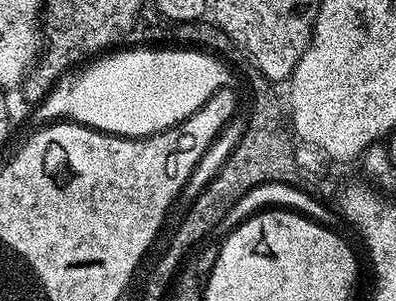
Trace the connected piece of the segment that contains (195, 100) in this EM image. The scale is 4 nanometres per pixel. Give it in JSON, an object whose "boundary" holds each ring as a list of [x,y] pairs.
{"boundary":[[[163,48],[117,50],[94,59],[82,70],[64,73],[50,94],[34,105],[25,123],[47,124],[49,130],[81,127],[135,141],[183,121],[216,90],[230,85],[229,72],[218,57],[193,48],[159,49]]]}

